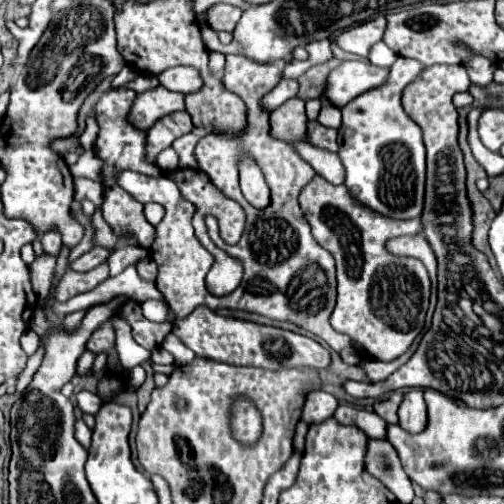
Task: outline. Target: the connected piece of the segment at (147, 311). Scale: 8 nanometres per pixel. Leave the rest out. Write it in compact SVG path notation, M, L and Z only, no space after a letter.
M146 300L142 304L142 312L152 322L172 322L168 316L168 304L164 300Z

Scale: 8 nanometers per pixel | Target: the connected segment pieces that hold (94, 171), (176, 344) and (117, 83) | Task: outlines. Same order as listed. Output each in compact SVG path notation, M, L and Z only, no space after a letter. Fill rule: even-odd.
M92 150L84 152L80 156L80 160L74 166L70 166L72 176L88 176L90 180L96 180L96 182L102 180L102 172L100 170L102 170L102 162L96 160L96 156L94 156Z
M168 334L168 336L164 338L162 348L166 348L166 350L174 356L174 366L189 364L196 357L194 352L186 347L174 334Z
M126 65L122 71L115 76L112 81L111 89L126 85L128 82L135 79L137 72L133 66ZM134 71L134 72L133 72Z

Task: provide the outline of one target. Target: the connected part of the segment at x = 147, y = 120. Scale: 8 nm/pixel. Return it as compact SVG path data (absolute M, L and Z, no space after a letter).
M158 86L154 90L138 94L130 110L130 122L136 128L148 130L162 116L178 112L178 110L184 110L184 94Z

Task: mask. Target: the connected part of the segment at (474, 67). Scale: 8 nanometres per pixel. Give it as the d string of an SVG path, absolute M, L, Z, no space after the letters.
M474 56L474 60L470 60L470 64L464 64L468 76L472 82L486 86L493 81L493 74L497 68L494 64L483 56Z

